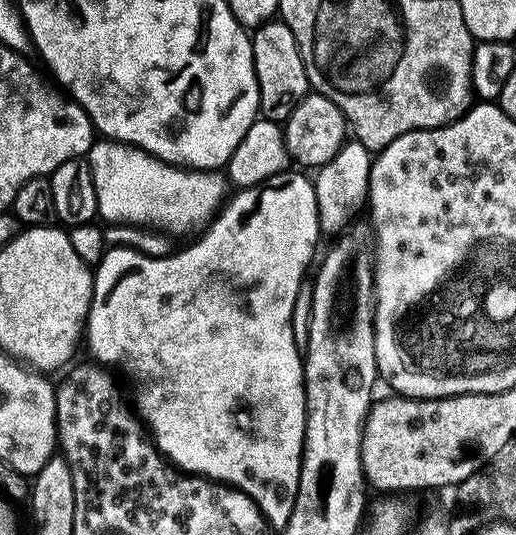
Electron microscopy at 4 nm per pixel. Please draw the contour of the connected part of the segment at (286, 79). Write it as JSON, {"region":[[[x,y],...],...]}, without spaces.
{"region":[[[271,19],[265,25],[258,26],[252,33],[252,55],[260,91],[259,114],[269,121],[284,123],[294,108],[306,98],[306,94],[311,92],[304,59],[290,26],[281,19]]]}

